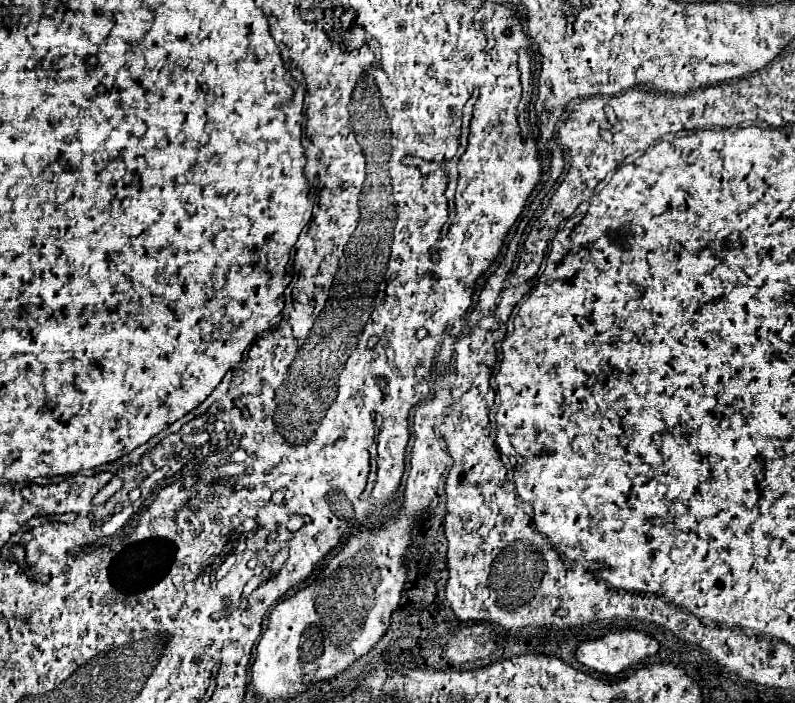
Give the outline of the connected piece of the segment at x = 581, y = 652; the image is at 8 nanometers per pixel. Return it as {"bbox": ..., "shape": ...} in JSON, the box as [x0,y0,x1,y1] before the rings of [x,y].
{"bbox":[576,630,658,676],"shape":[[[640,630],[608,632],[602,638],[580,642],[576,648],[576,660],[606,676],[630,668],[658,652],[658,642]]]}

